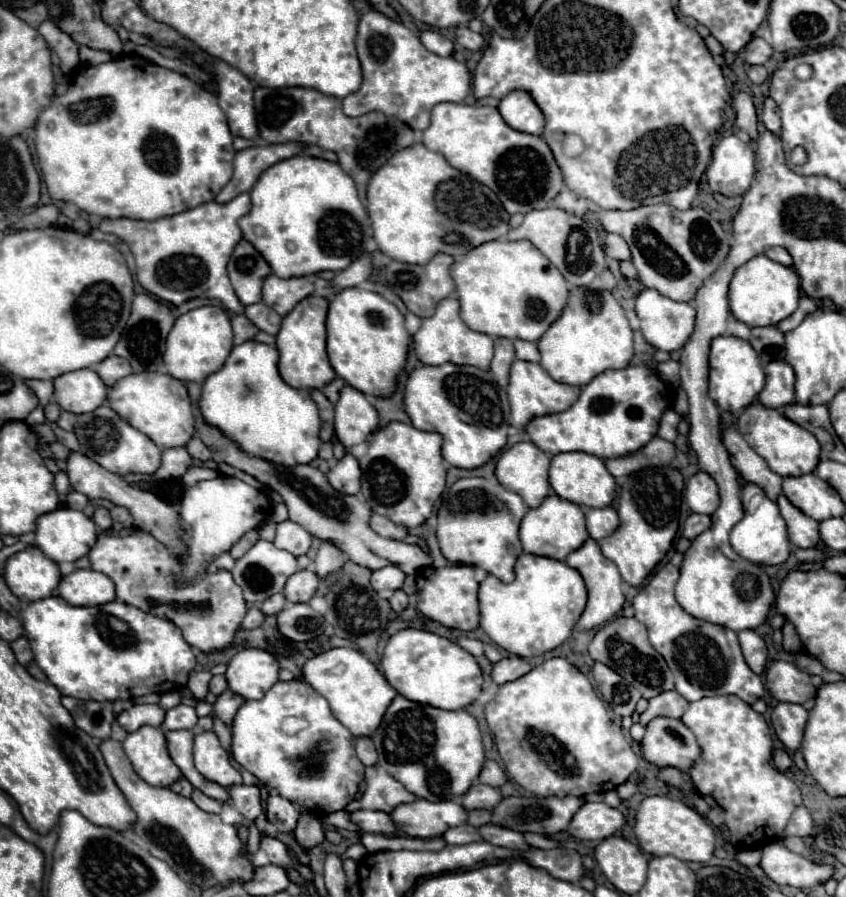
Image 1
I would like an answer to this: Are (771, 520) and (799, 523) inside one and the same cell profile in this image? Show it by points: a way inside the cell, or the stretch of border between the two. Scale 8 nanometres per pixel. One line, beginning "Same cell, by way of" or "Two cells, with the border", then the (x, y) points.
Two cells, with the border (777, 502), (780, 514), (782, 515), (782, 518), (786, 521), (787, 535), (789, 536), (792, 546)

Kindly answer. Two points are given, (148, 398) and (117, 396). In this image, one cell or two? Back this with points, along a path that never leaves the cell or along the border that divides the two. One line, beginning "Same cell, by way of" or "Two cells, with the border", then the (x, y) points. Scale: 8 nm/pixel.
Same cell, by way of (128, 388)

